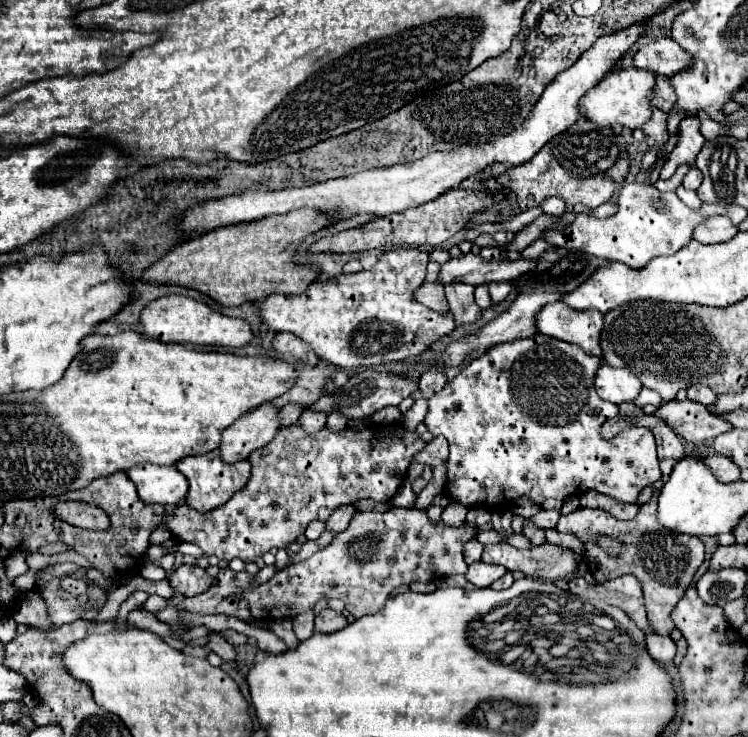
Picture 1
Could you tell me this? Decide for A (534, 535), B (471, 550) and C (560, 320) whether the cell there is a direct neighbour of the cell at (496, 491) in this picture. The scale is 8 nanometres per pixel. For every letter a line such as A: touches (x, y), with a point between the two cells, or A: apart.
A: apart
B: apart
C: touches (569, 342)

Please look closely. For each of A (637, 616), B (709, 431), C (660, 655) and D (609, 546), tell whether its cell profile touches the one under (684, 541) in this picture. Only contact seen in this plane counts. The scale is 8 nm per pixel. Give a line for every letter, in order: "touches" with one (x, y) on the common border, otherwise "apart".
A: touches (641, 592)
B: apart
C: touches (661, 635)
D: touches (603, 549)

